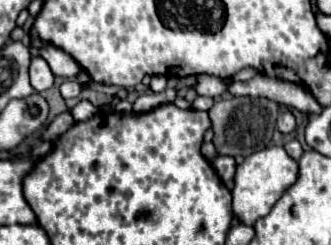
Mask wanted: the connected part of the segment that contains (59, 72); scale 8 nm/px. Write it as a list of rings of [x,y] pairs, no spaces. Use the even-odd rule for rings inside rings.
[[[47,45],[45,49],[31,47],[31,55],[41,55],[43,59],[47,59],[51,71],[57,77],[75,77],[81,71],[81,65],[69,53],[65,53],[55,45]]]

